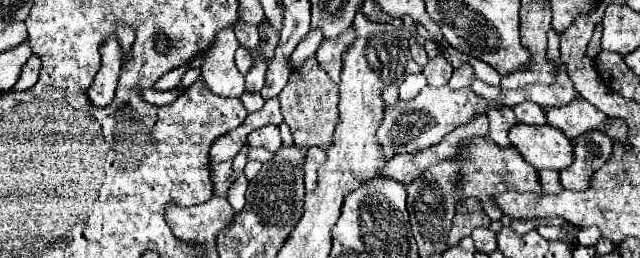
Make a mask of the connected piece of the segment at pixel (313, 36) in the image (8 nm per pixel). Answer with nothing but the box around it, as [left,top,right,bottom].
[291,32,323,68]

